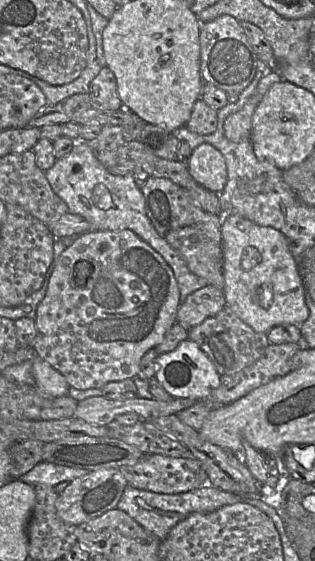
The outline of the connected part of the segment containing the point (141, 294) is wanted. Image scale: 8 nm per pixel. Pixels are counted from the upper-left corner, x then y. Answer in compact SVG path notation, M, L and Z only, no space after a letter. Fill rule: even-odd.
M131 230L89 231L73 239L72 243L61 253L57 264L52 270L48 279L45 296L36 308L34 321L37 332L32 348L34 349L36 355L43 358L52 367L58 370L66 378L71 387L78 388L80 390L92 388L102 389L104 385L109 382L133 379L138 375L139 364L142 357L150 349L161 344L172 326L177 322L179 307L180 291L174 272L165 259L147 242L142 240ZM80 261L87 261L92 264L92 274L88 282L83 286L77 285L74 279L75 266Z

